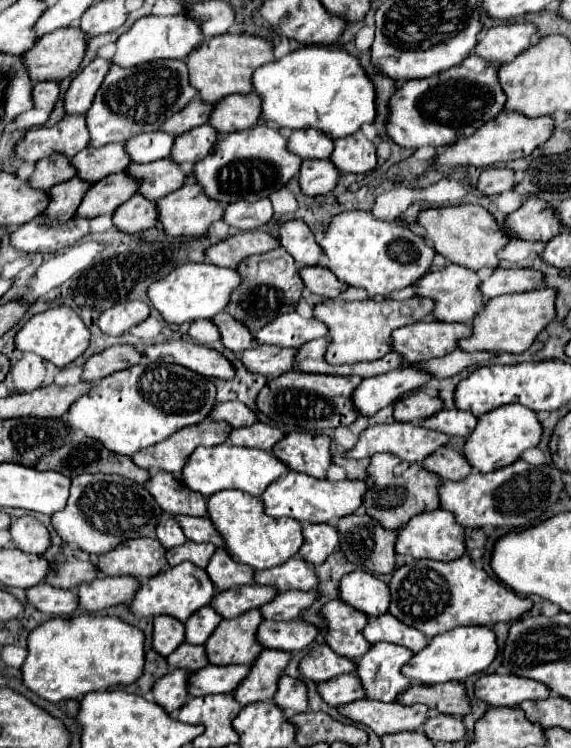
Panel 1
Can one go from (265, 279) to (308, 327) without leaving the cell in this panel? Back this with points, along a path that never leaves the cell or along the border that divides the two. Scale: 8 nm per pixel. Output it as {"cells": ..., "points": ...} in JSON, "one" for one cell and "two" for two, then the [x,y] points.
{"cells":"two","points":[[254,333],[263,328],[263,326],[270,324],[273,320],[275,320],[276,317],[279,317],[281,314],[295,311]]}

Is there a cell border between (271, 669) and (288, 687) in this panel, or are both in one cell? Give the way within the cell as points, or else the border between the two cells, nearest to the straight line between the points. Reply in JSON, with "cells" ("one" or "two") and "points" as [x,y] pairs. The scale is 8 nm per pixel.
{"cells":"two","points":[[273,700],[278,690],[279,678],[285,673]]}

